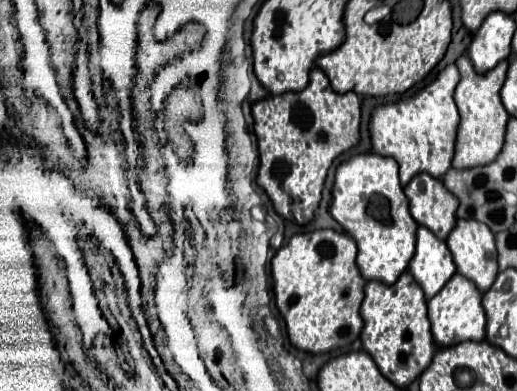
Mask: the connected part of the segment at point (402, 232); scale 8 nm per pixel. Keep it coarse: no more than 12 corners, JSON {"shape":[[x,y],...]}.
{"shape":[[391,157],[339,165],[331,215],[365,281],[395,283],[417,221]]}

